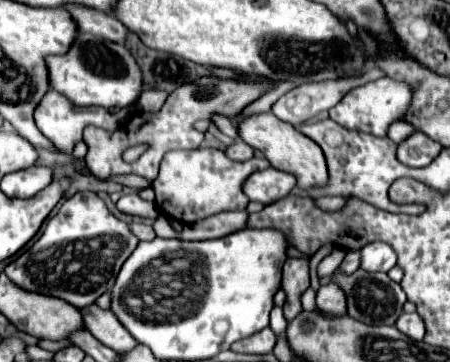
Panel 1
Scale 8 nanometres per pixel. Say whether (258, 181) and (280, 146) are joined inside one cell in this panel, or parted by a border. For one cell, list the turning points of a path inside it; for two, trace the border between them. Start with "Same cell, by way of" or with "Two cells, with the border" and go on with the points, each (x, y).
Two cells, with the border (271, 167), (276, 168), (277, 170), (281, 170), (281, 172), (288, 172), (289, 174), (292, 174), (296, 178), (296, 186)

